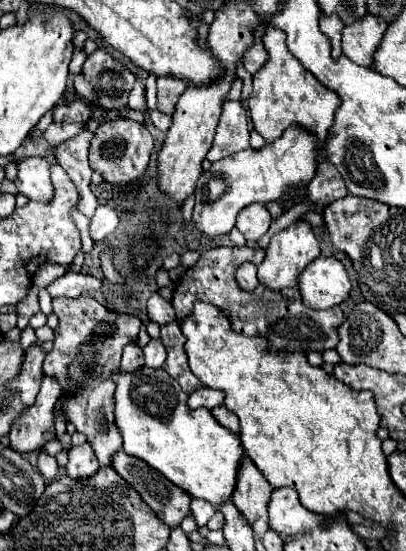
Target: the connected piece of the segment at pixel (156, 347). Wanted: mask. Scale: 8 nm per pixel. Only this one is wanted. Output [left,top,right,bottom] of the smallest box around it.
[144,338,166,368]

